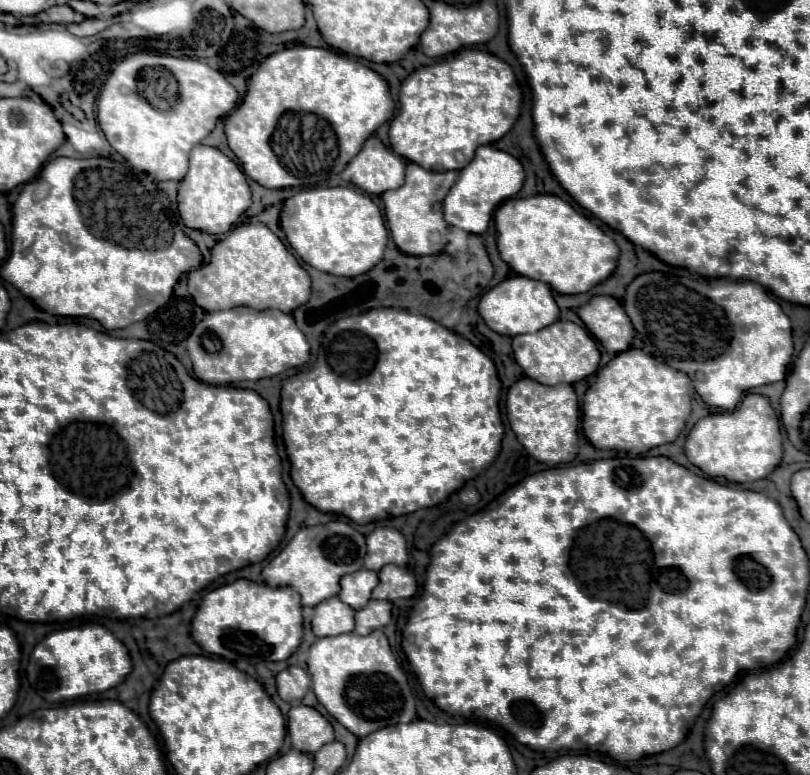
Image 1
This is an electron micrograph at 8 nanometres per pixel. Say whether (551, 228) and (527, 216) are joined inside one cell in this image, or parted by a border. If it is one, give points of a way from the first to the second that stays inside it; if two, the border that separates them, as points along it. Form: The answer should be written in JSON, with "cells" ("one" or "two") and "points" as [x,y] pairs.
{"cells":"one","points":[[545,216],[528,213]]}

